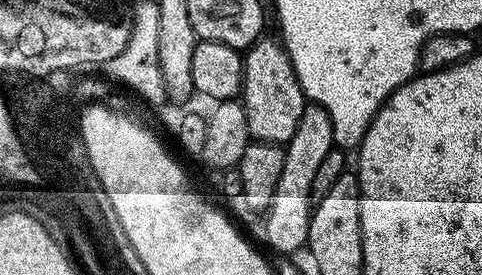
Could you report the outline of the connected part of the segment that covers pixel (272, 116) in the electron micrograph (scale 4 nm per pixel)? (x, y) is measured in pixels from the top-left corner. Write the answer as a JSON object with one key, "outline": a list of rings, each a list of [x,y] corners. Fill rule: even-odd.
{"outline":[[[261,37],[243,52],[244,86],[242,102],[246,109],[246,125],[249,136],[261,143],[288,144],[298,121],[302,118],[306,100],[302,93],[302,85],[298,85],[298,77],[292,68],[287,49],[279,38]]]}

